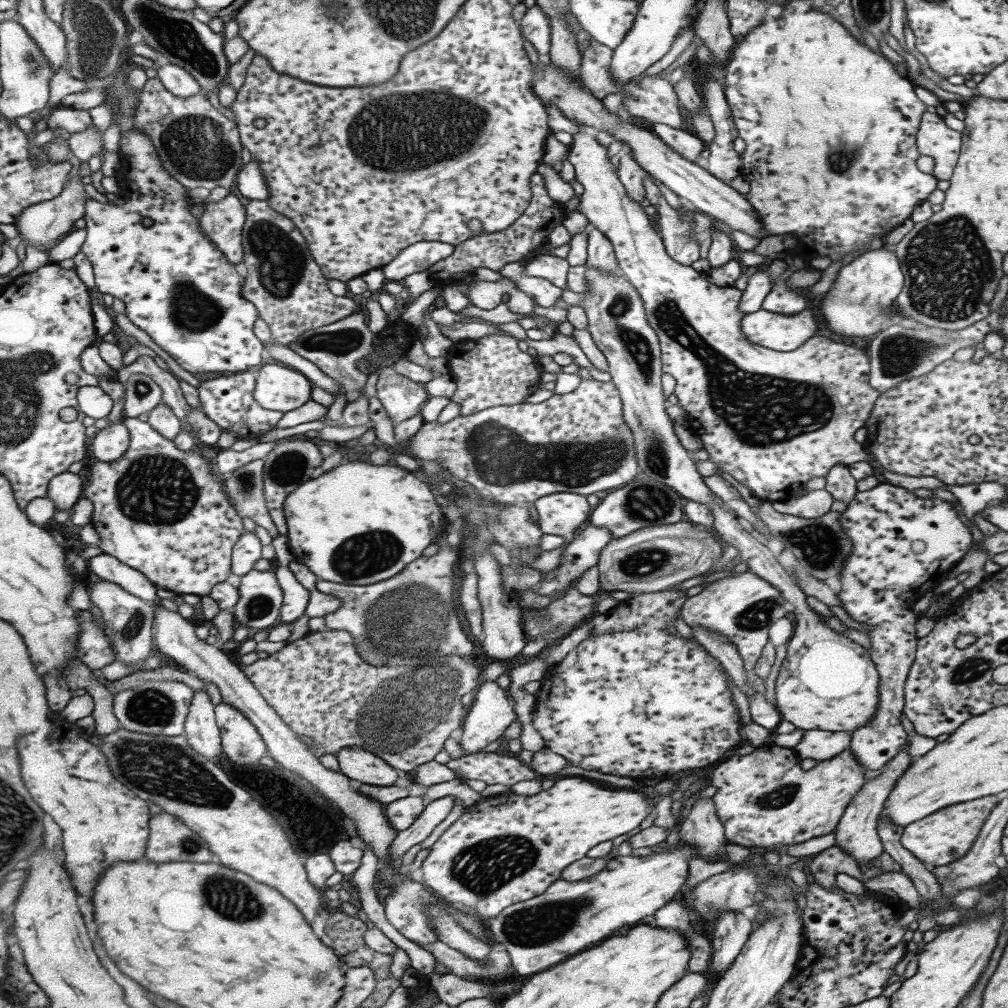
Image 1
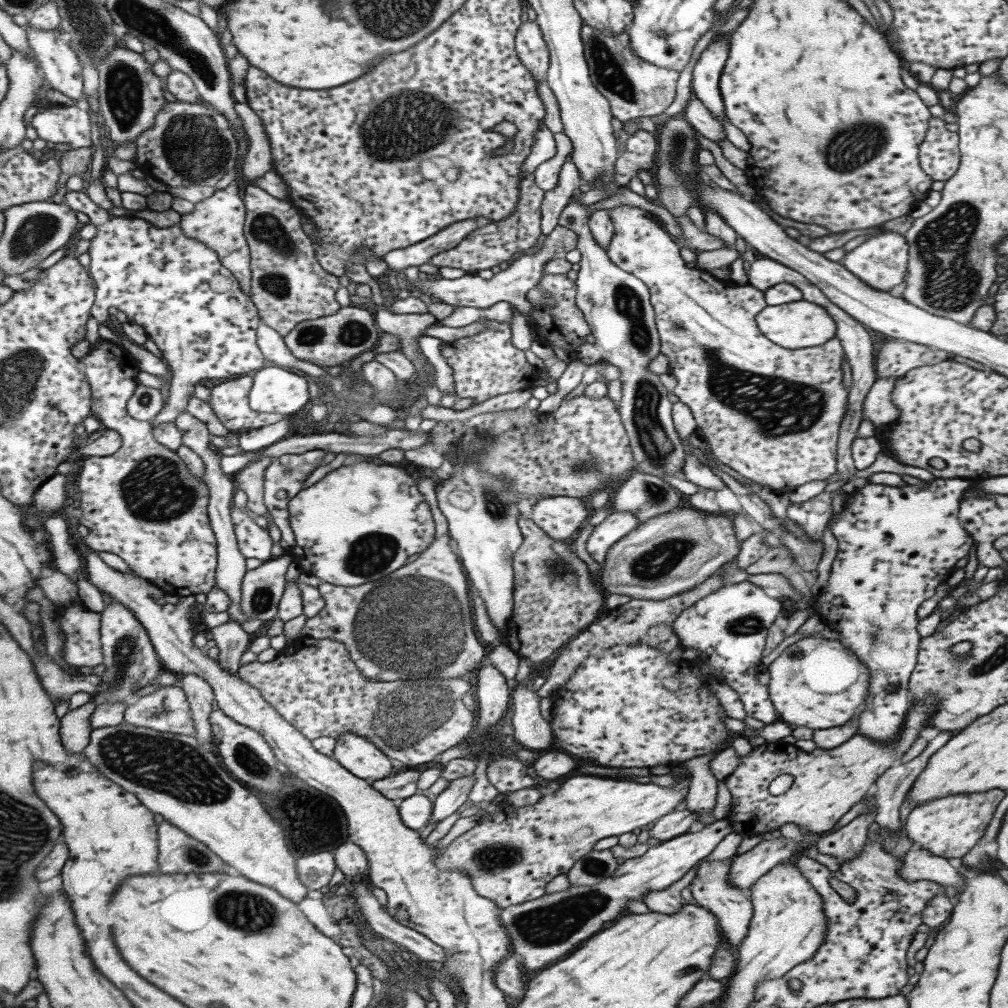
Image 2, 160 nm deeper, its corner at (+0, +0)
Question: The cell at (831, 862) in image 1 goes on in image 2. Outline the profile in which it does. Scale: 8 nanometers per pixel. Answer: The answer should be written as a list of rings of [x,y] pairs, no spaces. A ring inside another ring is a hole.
[[[875,812],[857,816],[838,830],[824,837],[814,838],[813,845],[821,854],[830,854],[838,863],[858,857],[859,851],[869,837],[868,826],[873,823]]]

